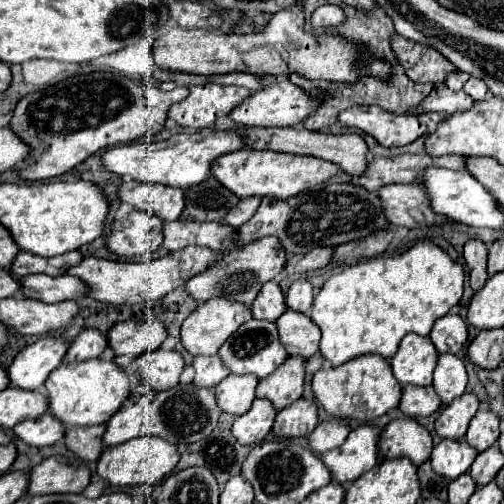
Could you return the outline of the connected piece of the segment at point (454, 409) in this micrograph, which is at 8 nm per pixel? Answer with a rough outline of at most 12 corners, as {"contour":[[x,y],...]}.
{"contour":[[464,393],[436,419],[442,439],[464,437],[478,397]]}

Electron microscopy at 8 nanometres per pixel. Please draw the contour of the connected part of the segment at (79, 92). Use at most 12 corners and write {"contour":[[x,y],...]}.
{"contour":[[120,73],[28,93],[10,127],[24,179],[154,137],[186,87]]}

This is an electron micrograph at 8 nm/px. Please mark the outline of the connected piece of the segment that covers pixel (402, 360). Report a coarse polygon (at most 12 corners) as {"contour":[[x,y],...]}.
{"contour":[[410,333],[390,365],[400,385],[430,385],[438,353]]}

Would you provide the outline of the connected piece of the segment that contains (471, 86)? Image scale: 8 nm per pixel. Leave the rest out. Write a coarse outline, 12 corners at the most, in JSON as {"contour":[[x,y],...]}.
{"contour":[[470,77],[464,91],[484,99],[488,87],[482,79]]}

